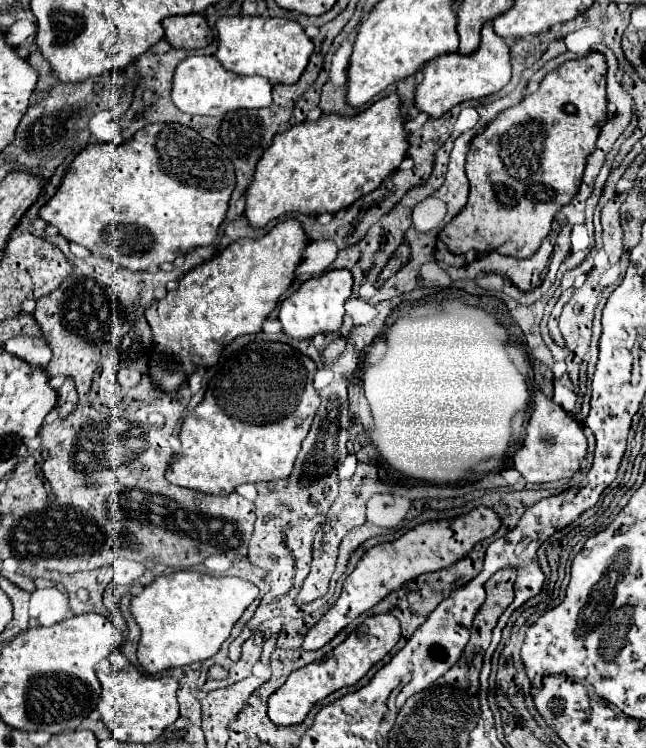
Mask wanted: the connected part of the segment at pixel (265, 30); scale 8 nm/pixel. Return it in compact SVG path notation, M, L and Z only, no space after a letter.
M235 15L235 17L219 17L215 27L219 37L217 59L225 69L239 75L263 75L271 83L291 85L297 83L313 53L311 39L305 35L303 27L293 19L267 17L267 15L261 17Z

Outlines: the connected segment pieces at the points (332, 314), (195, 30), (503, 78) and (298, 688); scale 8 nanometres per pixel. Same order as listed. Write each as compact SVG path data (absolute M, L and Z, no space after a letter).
M339 269L339 271L325 271L319 277L307 279L291 297L287 297L281 303L279 311L279 321L283 331L293 337L293 339L311 339L319 333L335 333L339 331L343 323L343 303L351 295L353 279L349 271Z
M199 13L167 17L161 25L165 29L165 41L175 49L201 49L207 47L213 39L213 31Z
M491 23L483 25L481 45L471 55L447 53L423 67L423 81L415 89L415 107L429 117L441 117L455 105L467 99L481 99L491 93L503 89L511 79L511 63L509 63L509 47L507 43L493 31Z
M381 613L381 615L373 615L367 617L355 631L351 631L347 635L347 639L337 645L323 661L305 665L297 671L293 671L287 681L283 683L281 689L277 689L269 701L267 701L267 713L269 719L275 725L297 725L305 719L305 715L309 713L309 709L323 697L331 695L333 691L341 689L341 687L351 687L355 685L377 661L381 661L399 641L401 637L401 629L397 619L393 619L393 615L389 613Z

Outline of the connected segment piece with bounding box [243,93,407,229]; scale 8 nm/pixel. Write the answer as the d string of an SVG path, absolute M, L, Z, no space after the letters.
M393 93L389 97L375 101L369 109L361 111L359 115L353 117L321 115L321 119L317 121L303 121L285 133L277 133L273 145L265 149L261 159L257 161L253 181L245 191L243 217L247 219L249 227L253 229L265 227L269 221L289 213L305 213L305 215L337 213L349 207L353 201L361 199L363 195L375 191L381 185L381 181L389 173L393 173L405 159L407 131L403 125L405 117L401 115L401 103L399 97Z

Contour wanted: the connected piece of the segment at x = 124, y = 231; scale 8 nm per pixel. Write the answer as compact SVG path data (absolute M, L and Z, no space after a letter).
M151 123L121 145L89 143L71 161L57 193L39 209L39 217L59 227L67 241L87 247L97 257L111 259L133 271L151 271L161 263L173 263L189 249L211 245L225 219L233 189L233 163L217 145L187 125Z

